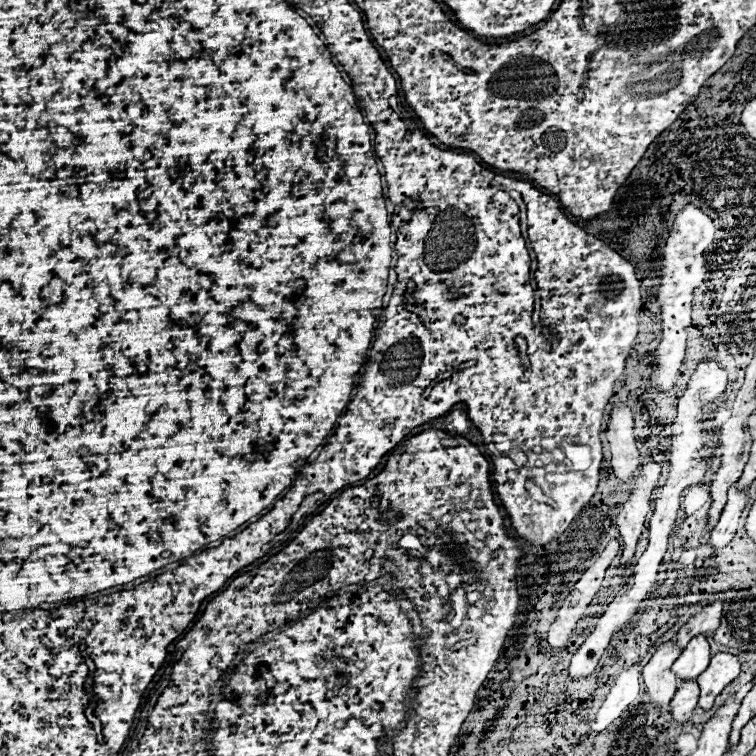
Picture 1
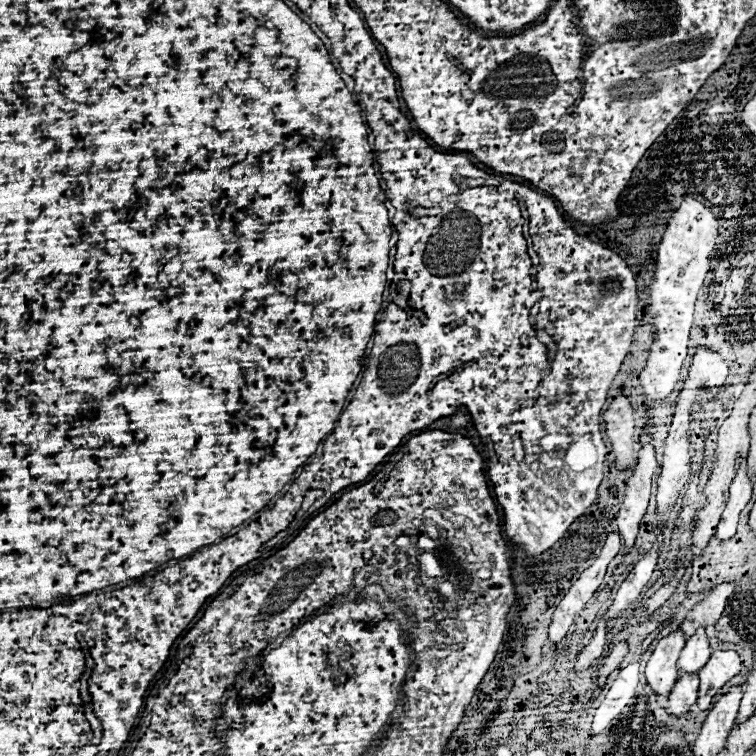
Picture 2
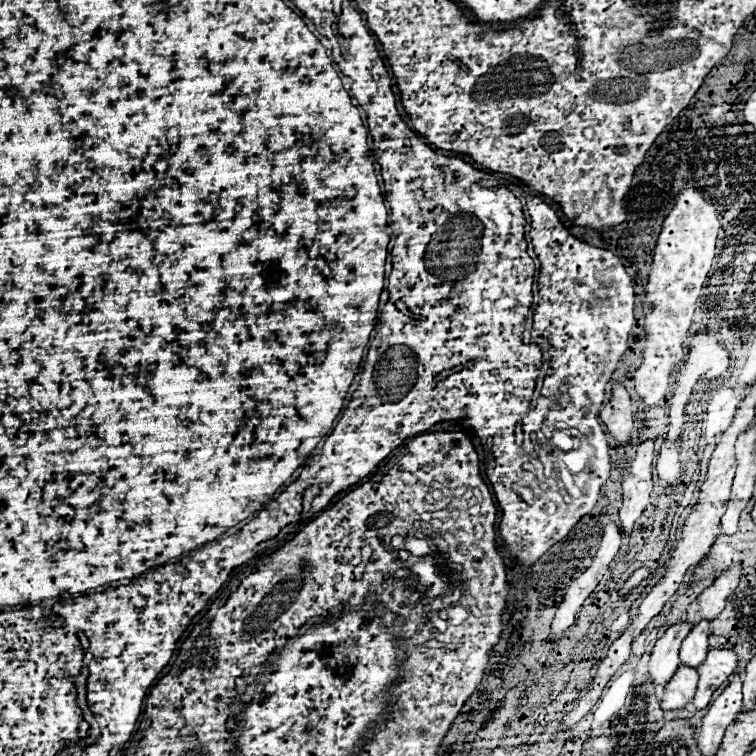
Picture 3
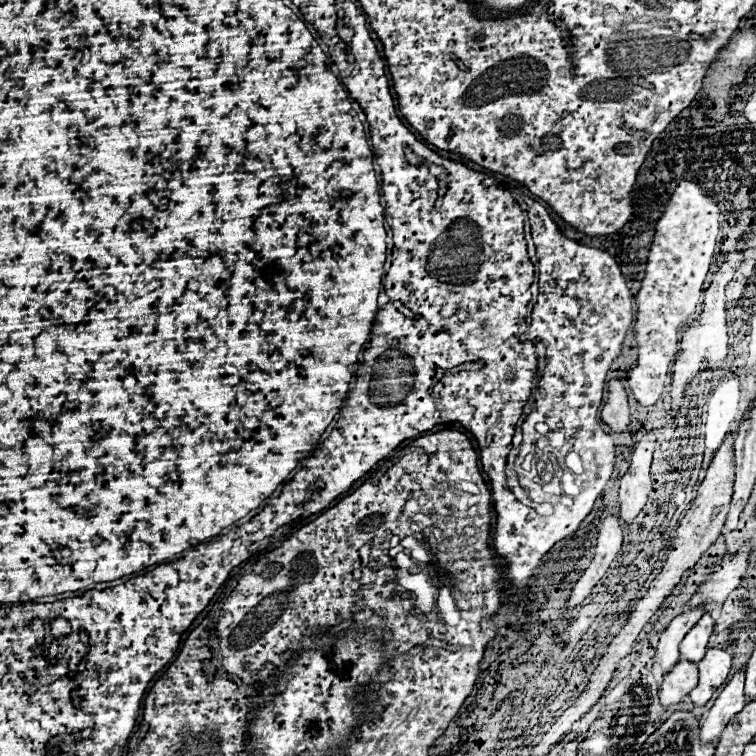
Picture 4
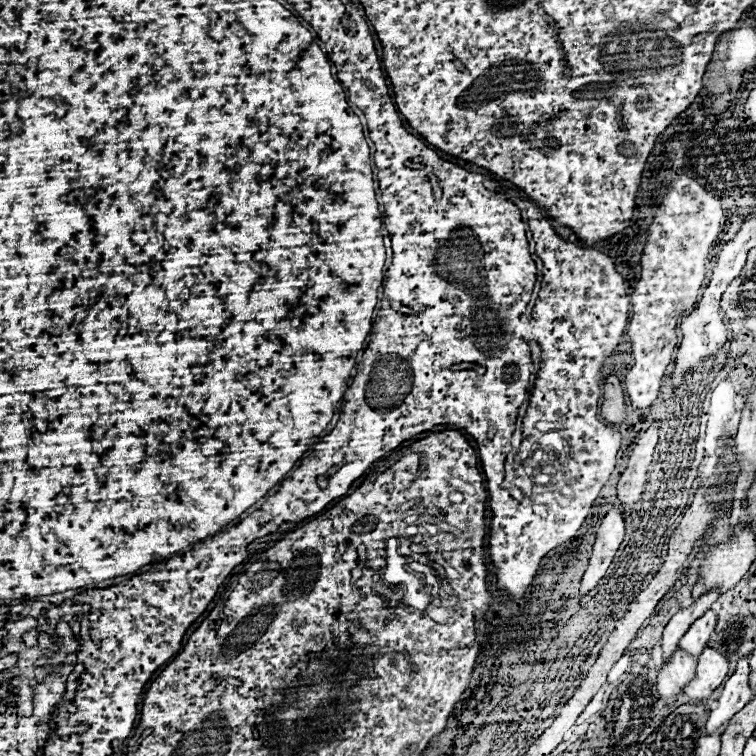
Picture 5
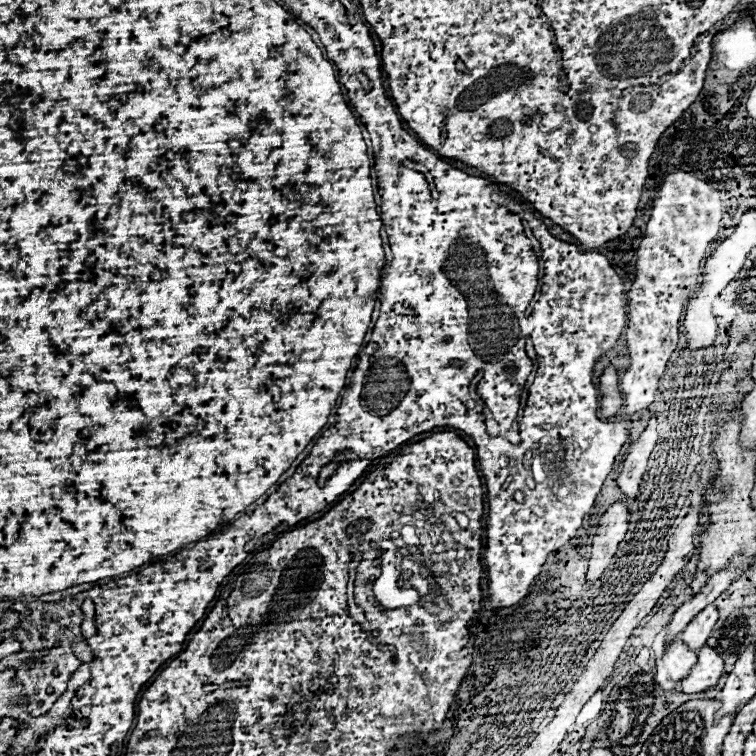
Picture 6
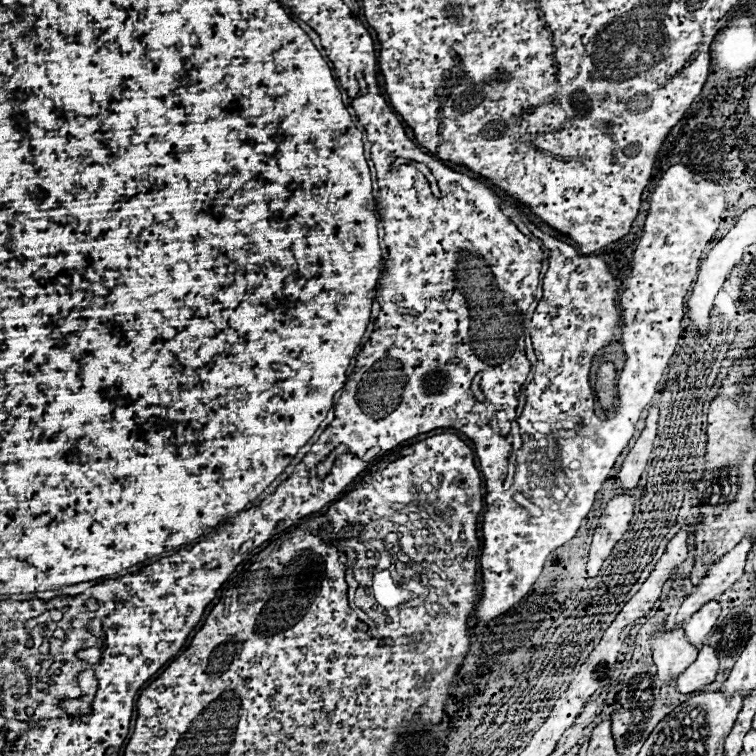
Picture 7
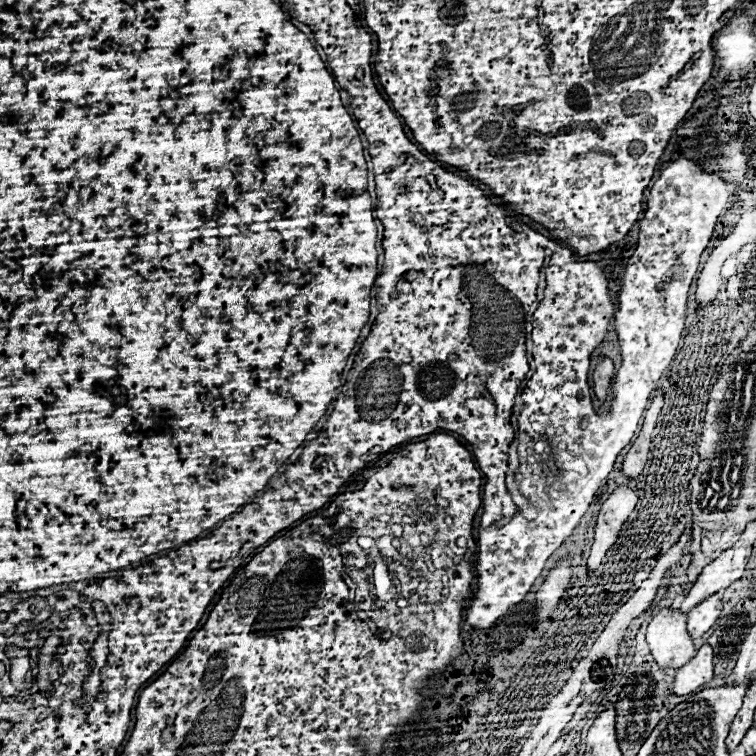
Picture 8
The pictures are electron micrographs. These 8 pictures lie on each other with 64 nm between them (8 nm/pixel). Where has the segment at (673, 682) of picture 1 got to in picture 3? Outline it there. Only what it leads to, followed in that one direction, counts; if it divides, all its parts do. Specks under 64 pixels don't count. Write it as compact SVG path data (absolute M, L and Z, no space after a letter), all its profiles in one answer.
M680 620L676 624L672 624L662 638L658 638L652 658L650 658L650 676L652 682L658 688L664 688L668 684L668 680L674 676L674 672L680 666L680 658L678 658L678 650L682 640L688 636L692 624L688 620Z

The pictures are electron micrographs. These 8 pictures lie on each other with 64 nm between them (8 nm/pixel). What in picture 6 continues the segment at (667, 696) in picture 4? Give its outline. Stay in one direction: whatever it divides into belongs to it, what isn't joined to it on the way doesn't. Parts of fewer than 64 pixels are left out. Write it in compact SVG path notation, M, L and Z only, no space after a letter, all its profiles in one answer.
M676 636L666 648L662 658L656 660L656 682L662 690L678 690L680 680L696 664L696 652L690 652L680 636Z

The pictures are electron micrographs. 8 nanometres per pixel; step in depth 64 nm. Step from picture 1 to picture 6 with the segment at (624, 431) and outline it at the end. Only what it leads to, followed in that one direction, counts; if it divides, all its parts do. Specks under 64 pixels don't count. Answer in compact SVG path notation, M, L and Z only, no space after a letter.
M612 366L604 368L602 376L600 376L600 384L598 384L598 390L600 390L600 412L606 416L606 418L612 418L618 414L618 410L622 408L624 400L622 400L622 394L620 394L620 388L618 388L618 374Z

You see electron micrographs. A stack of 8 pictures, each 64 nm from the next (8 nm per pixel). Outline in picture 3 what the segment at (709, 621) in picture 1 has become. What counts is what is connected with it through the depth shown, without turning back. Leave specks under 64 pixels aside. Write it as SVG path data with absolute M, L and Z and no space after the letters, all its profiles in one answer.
M734 564L726 572L716 576L714 582L708 588L704 588L704 592L698 594L698 598L688 606L688 620L692 624L698 624L698 620L702 618L714 620L724 610L726 598L738 588L740 574L742 564Z

